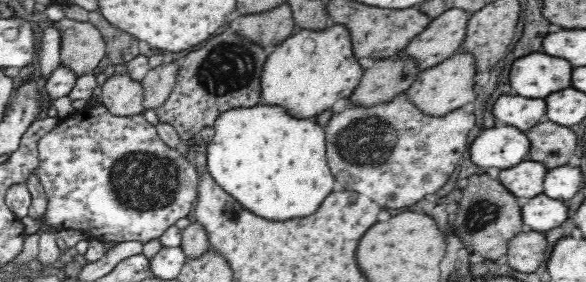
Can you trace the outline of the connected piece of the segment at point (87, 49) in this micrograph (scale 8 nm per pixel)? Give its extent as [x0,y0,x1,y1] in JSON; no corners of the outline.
[47,18,105,78]

